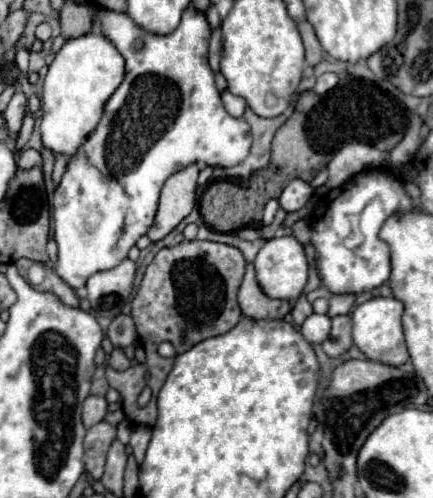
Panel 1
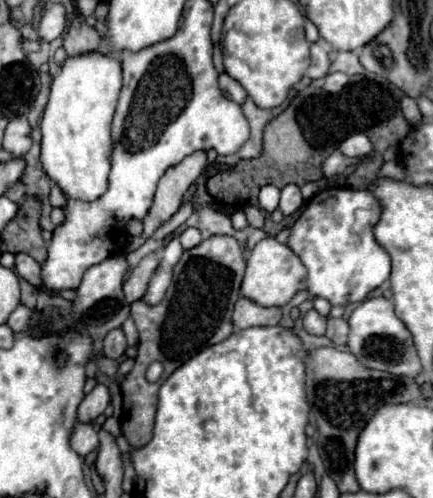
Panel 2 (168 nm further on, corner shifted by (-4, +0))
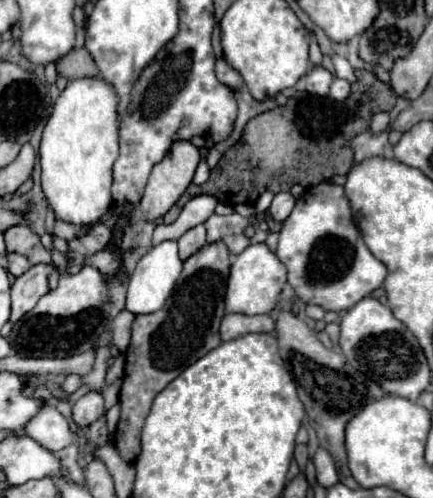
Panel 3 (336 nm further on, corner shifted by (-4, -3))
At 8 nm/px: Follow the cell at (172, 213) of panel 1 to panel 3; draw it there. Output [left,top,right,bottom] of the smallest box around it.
[139,141,201,221]

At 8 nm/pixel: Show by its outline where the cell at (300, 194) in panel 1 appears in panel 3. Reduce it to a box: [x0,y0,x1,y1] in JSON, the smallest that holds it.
[269,191,295,221]

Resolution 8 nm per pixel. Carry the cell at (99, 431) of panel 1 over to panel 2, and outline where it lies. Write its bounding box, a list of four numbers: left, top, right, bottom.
[69,422,99,456]

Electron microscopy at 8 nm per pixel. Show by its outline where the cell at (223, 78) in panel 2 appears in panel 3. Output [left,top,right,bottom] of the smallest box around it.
[215,59,243,91]

